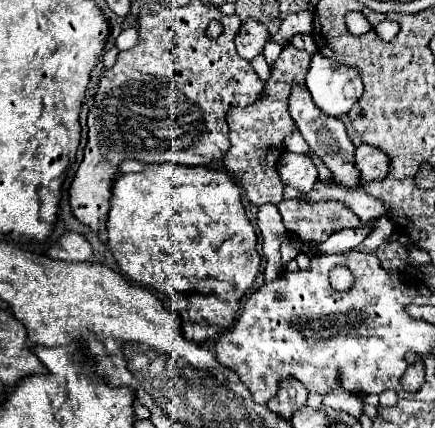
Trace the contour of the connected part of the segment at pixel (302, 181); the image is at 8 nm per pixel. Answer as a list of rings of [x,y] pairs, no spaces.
[[[284,151],[278,159],[278,173],[284,185],[290,185],[300,191],[310,191],[318,179],[318,171],[308,155],[298,155]]]

